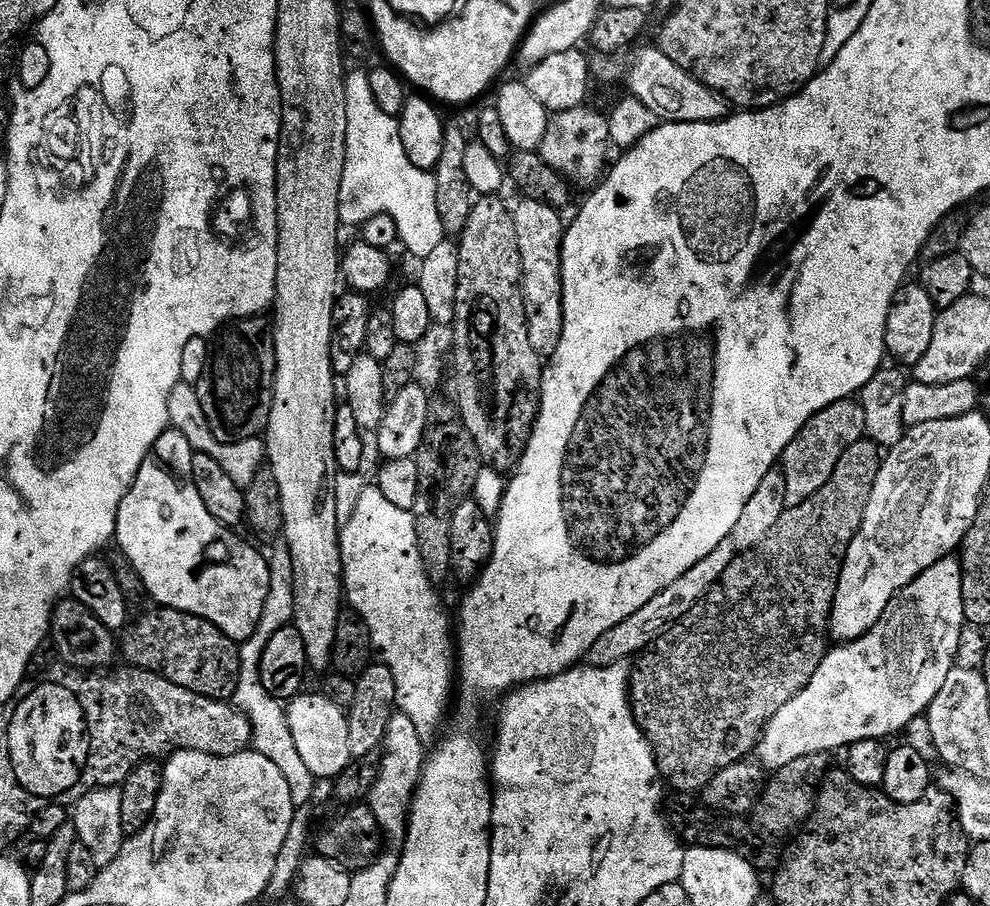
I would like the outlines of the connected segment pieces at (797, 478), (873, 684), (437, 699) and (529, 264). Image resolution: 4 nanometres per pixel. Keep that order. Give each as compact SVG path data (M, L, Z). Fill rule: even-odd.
M855 399L839 400L826 406L826 410L815 412L810 422L806 422L806 426L802 426L798 435L788 443L788 448L782 457L788 507L798 506L806 502L806 498L818 494L818 490L822 490L822 486L830 482L830 474L834 474L834 466L838 466L838 458L842 458L842 454L846 454L846 450L854 446L854 442L865 439L865 436L864 406Z
M945 558L939 560L934 566L930 566L922 574L918 574L918 578L914 578L914 582L910 582L901 592L895 596L890 602L887 611L890 618L885 619L882 629L888 636L880 636L881 629L874 627L869 629L864 636L859 636L857 640L849 640L841 643L839 646L833 647L824 655L824 661L818 666L818 670L814 674L814 678L810 678L810 682L801 692L794 698L790 698L790 702L786 702L786 706L782 706L782 710L778 710L778 714L764 728L764 734L760 737L758 745L759 763L765 769L775 770L786 766L790 762L794 762L794 758L806 758L815 752L831 753L834 748L845 749L847 746L858 743L860 740L884 740L892 736L895 732L903 730L907 724L912 724L916 719L923 717L927 713L928 708L934 702L934 698L938 698L938 690L942 690L942 686L946 683L946 674L950 674L950 670L957 667L958 660L956 655L960 652L960 639L964 636L964 628L966 629L966 617L964 614L964 569L961 561L956 558Z
M379 486L368 488L360 496L360 501L356 504L356 509L352 512L352 517L347 517L346 523L340 530L340 560L344 564L344 591L346 593L347 603L353 604L360 611L359 619L366 625L369 633L373 637L376 636L385 644L384 652L387 663L391 665L392 672L396 676L396 688L399 697L399 707L414 720L414 724L422 734L432 732L444 720L444 711L448 708L448 699L454 696L454 628L448 625L448 616L440 609L440 600L436 597L436 592L432 589L434 583L433 577L428 571L427 564L424 563L424 551L420 549L420 538L416 529L415 511L407 508L399 508L394 506L394 502L390 502L386 498L386 494L382 494Z
M539 198L524 200L520 205L515 205L514 215L516 229L518 230L518 246L522 254L524 267L524 301L528 307L528 324L532 343L540 350L551 350L560 340L560 332L564 328L564 286L560 276L560 251L564 245L565 221L560 221L560 216L555 212L551 203Z

